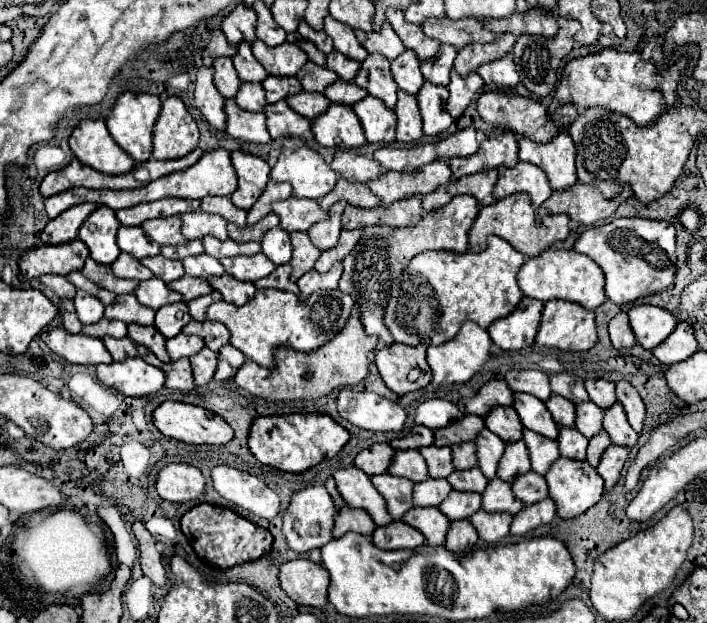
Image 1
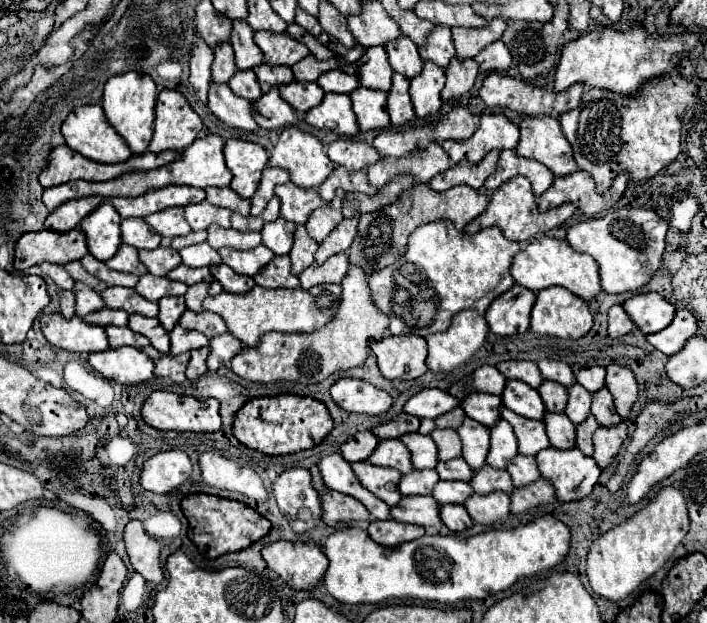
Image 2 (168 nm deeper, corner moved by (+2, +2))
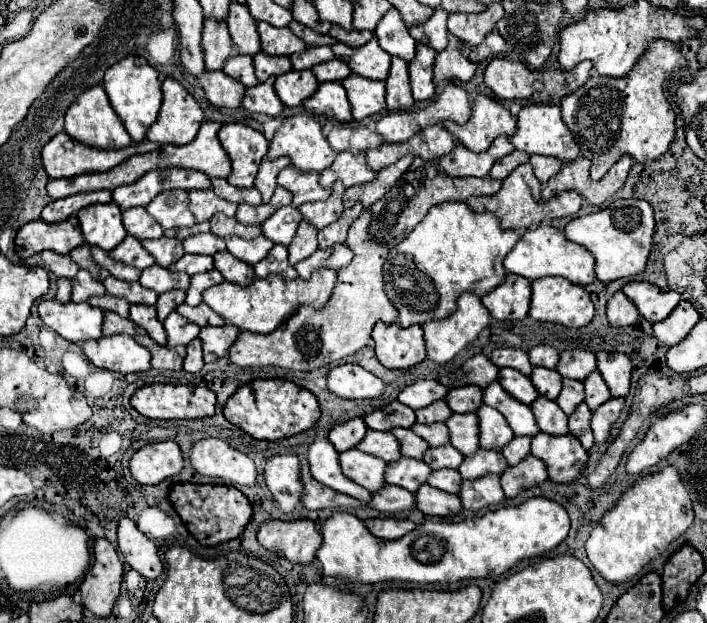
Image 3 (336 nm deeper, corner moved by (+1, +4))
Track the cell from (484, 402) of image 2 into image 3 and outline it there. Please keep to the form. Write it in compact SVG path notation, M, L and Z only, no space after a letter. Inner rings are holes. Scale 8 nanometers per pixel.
M465 385L465 387L449 389L449 393L445 395L445 403L455 413L469 413L469 411L479 409L481 397L483 395L481 395L481 389L477 385Z

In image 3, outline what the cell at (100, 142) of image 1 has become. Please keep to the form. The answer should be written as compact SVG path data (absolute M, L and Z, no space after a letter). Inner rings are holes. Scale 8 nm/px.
M93 85L87 91L83 91L67 109L65 113L65 131L75 139L91 147L99 149L121 149L131 145L131 137L125 131L119 115L113 111L107 93L101 85Z

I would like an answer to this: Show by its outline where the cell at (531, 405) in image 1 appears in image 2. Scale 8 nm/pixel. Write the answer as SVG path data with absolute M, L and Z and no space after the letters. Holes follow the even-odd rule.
M516 379L506 383L506 389L502 393L502 403L514 413L532 421L542 421L546 415L546 409L538 391Z

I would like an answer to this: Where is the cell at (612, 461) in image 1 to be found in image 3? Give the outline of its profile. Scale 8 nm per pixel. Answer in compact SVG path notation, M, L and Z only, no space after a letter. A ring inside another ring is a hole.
M611 397L605 405L599 405L599 409L593 411L591 415L591 429L595 433L595 441L603 443L609 437L611 425L617 421L619 413L623 407L623 399L621 397Z

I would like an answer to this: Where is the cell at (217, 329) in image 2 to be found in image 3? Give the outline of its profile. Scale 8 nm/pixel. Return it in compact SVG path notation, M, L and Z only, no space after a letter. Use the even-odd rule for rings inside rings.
M181 303L177 309L175 309L179 315L187 317L189 321L197 323L199 327L205 327L205 325L225 325L225 319L221 315L217 315L211 307L207 307L205 303L197 305L197 307L191 307L191 305L185 305Z

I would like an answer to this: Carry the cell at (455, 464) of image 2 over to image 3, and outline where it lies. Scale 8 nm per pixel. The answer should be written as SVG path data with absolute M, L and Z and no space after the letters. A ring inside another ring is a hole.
M449 443L447 445L441 445L441 447L431 447L425 451L423 455L423 461L431 467L431 469L457 469L459 463L463 461L463 455L451 447Z

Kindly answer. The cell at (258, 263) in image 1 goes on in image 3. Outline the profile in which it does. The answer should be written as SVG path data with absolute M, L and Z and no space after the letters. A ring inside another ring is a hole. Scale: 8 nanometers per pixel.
M231 235L231 237L225 237L225 243L227 243L229 253L233 253L237 259L241 259L249 265L255 265L257 261L267 257L267 253L273 247L273 241L267 239L265 235L259 235L257 239L251 239L251 241L241 239L237 235Z

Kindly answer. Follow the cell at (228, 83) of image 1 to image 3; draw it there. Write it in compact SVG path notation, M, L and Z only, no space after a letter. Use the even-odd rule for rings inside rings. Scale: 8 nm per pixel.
M205 19L201 45L203 45L203 55L205 55L205 67L209 71L221 69L225 59L231 57L231 53L233 53L227 23L215 21L215 19Z

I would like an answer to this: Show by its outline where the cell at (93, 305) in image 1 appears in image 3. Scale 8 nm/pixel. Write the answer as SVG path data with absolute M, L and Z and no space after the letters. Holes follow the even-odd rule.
M81 269L77 273L77 277L73 279L73 289L71 289L71 301L75 303L81 303L81 301L87 301L89 297L93 295L103 295L105 293L105 287L93 279L93 275L87 271L87 269Z

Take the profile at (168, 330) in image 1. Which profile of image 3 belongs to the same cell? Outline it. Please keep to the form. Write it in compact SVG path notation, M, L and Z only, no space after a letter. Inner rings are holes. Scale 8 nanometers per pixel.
M171 289L171 291L161 293L159 299L157 299L157 305L155 305L159 321L165 321L165 317L167 317L171 311L175 311L175 307L181 305L183 301L185 301L185 291L183 291L183 289Z

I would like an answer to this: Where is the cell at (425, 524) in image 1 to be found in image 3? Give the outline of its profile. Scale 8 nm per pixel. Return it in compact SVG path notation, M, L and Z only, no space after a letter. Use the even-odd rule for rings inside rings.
M383 485L383 489L379 489L379 493L371 493L371 501L369 501L373 509L383 511L383 513L393 513L393 511L407 511L407 509L415 509L415 495L409 493L407 489L395 487L395 485Z

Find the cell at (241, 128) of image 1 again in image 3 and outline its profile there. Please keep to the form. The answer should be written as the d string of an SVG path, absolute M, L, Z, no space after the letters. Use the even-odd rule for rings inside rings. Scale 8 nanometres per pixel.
M203 71L199 75L199 83L205 89L207 99L217 107L229 107L237 109L241 107L241 99L245 93L245 85L239 81L233 81L223 71Z

